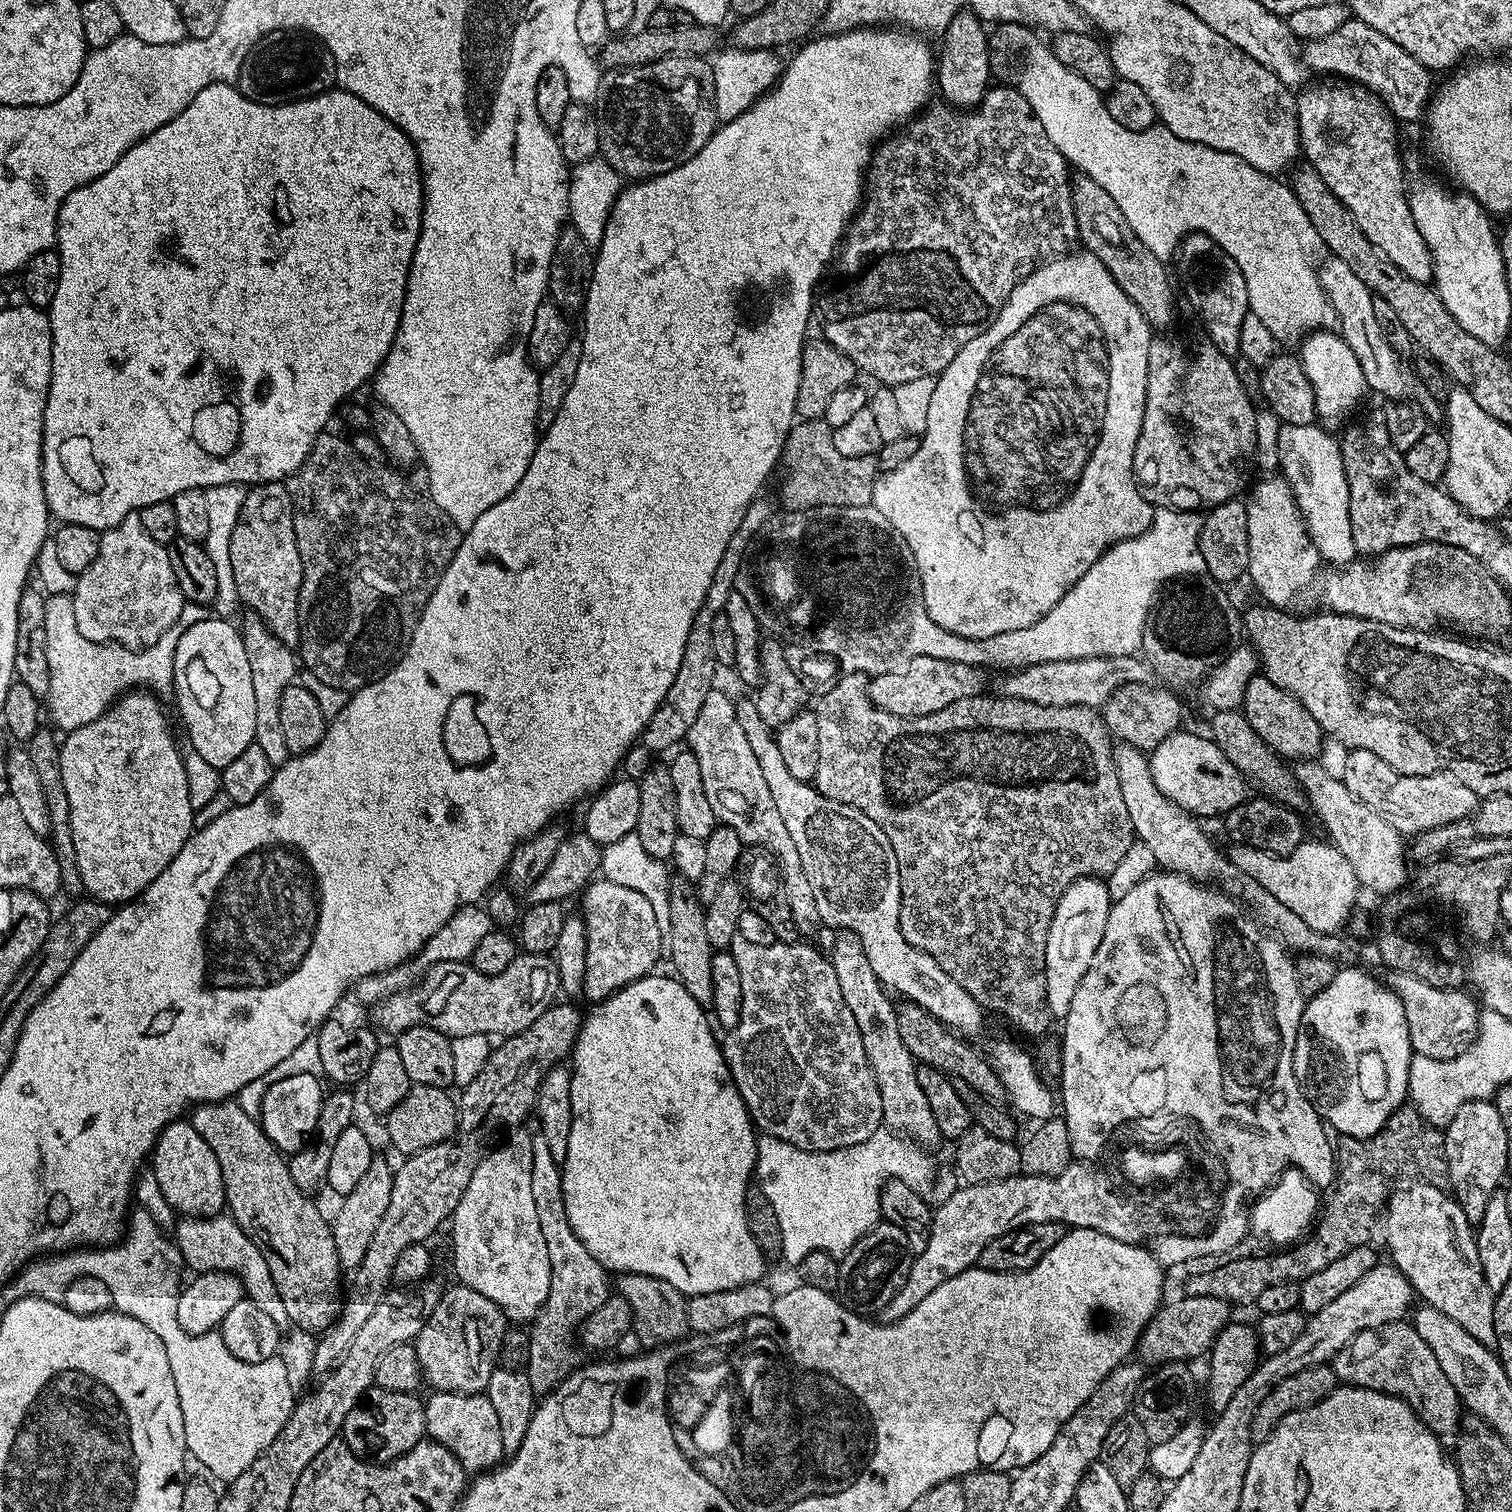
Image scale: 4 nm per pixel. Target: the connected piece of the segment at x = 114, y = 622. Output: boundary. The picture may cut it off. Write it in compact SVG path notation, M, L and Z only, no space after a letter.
M138 514L122 518L118 526L100 533L98 558L94 558L88 569L79 573L75 580L76 589L70 592L74 602L74 622L78 622L82 638L90 638L95 644L121 644L137 650L149 648L170 630L170 626L174 626L174 622L178 622L178 614L182 614L182 606L186 603L174 578L174 569L170 567L167 547L150 538Z

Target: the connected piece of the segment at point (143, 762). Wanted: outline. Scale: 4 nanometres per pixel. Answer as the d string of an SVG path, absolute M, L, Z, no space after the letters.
M133 690L121 696L111 708L106 709L94 722L67 733L60 745L62 782L66 786L66 802L70 802L70 830L74 842L76 865L84 883L84 892L91 899L99 900L100 903L109 906L123 906L128 901L141 896L150 886L150 882L154 882L154 878L158 878L158 874L162 874L162 870L166 870L166 866L170 866L170 862L176 857L178 850L182 850L182 846L194 831L190 789L186 786L186 766L180 756L178 743L176 744L171 730L168 729L168 720L164 717L164 712L160 709L159 703L161 704L161 701L147 690Z

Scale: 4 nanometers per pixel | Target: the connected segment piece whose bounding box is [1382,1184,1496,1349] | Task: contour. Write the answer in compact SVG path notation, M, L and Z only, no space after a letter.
M1412 1184L1393 1191L1386 1205L1386 1215L1382 1220L1382 1232L1388 1235L1388 1248L1392 1251L1391 1263L1410 1282L1413 1293L1420 1296L1425 1305L1437 1308L1446 1318L1454 1318L1466 1334L1478 1338L1482 1346L1495 1349L1494 1306L1496 1297L1486 1286L1482 1274L1482 1262L1478 1258L1478 1246L1473 1224L1462 1214L1462 1206L1447 1191L1432 1184Z

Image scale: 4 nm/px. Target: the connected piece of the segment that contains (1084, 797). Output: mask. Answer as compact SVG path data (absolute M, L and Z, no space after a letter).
M844 672L831 687L821 691L824 693L820 701L814 705L818 722L818 770L814 786L826 798L854 806L854 810L862 810L866 818L874 818L874 822L882 826L882 834L890 838L890 846L894 846L898 858L900 929L906 942L930 954L930 958L934 958L934 962L938 962L938 966L946 970L946 974L950 974L966 994L975 998L982 1009L1005 1016L1018 1031L1028 1036L1040 1036L1054 1020L1044 1003L1046 938L1050 934L1054 910L1062 894L1075 880L1083 880L1085 876L1109 876L1134 842L1130 813L1126 811L1122 786L1118 786L1118 774L1112 761L1114 740L1104 725L1103 715L1096 708L1082 705L1038 706L1003 694L981 694L962 698L962 702L946 706L946 710L934 710L934 714L902 718L874 706L868 696L869 681L863 672Z

